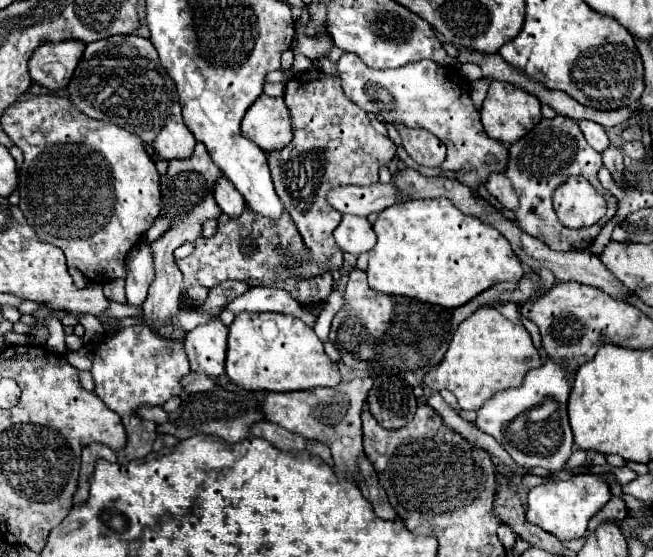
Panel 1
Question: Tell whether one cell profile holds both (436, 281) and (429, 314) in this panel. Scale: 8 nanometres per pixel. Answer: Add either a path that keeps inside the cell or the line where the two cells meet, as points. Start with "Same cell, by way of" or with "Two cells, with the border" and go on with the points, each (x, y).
Two cells, with the border (365, 271), (369, 287), (376, 292), (388, 296), (405, 296), (420, 302), (443, 306), (444, 308), (463, 306), (494, 284), (516, 282)

